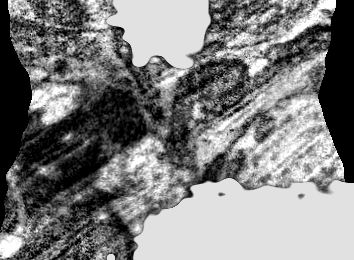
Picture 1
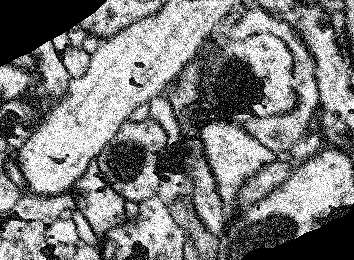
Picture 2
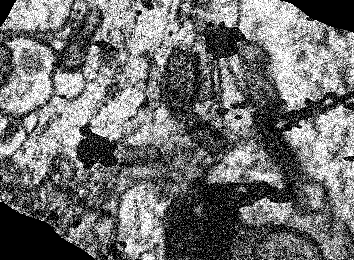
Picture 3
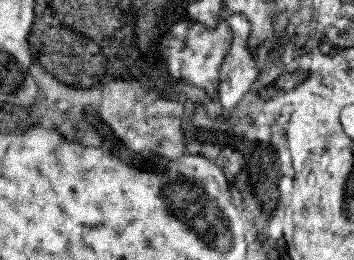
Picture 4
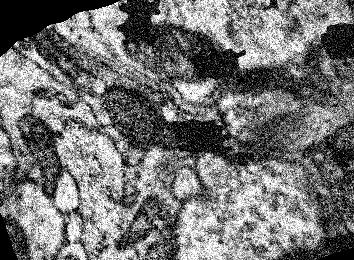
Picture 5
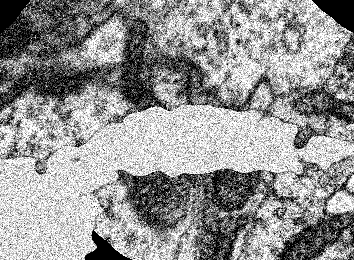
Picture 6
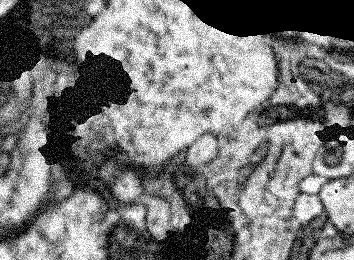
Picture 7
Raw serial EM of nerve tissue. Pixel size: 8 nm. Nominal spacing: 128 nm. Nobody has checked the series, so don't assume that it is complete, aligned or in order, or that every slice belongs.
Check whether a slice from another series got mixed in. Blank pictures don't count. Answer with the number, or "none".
2

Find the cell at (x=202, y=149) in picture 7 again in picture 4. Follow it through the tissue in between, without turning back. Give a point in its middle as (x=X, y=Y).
(x=239, y=70)

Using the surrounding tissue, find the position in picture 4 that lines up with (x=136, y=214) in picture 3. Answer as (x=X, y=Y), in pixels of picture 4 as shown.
(x=245, y=44)

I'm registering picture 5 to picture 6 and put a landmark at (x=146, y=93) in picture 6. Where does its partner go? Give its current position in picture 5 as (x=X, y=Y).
(x=253, y=81)

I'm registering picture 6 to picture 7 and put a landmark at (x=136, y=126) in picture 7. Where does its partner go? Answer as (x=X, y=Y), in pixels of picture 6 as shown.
(x=207, y=63)

